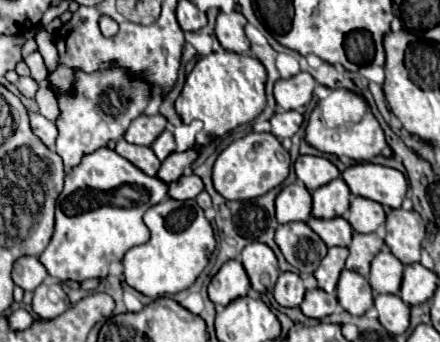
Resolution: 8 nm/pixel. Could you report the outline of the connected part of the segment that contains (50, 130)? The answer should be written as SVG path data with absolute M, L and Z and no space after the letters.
M32 114L30 116L30 124L32 124L32 132L44 142L46 148L54 148L54 142L56 142L56 136L58 136L58 130L56 130L56 124L46 120L42 114Z

